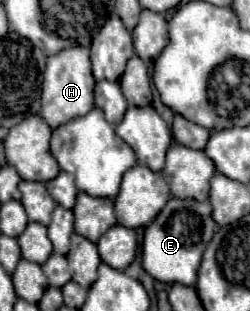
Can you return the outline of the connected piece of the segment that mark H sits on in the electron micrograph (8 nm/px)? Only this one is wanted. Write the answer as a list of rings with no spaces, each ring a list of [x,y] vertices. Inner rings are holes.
[[[72,46],[70,50],[60,50],[54,56],[48,56],[44,80],[42,80],[42,112],[40,116],[46,120],[50,128],[58,128],[82,114],[88,114],[94,108],[94,76],[90,70],[90,50],[84,46]]]

